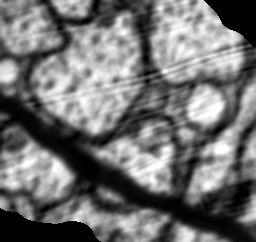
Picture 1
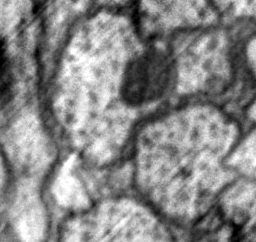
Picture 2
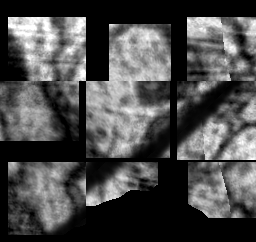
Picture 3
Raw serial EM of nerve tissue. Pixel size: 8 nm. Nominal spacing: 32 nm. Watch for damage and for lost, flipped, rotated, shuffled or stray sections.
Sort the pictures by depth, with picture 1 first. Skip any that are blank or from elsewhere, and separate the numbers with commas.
1, 2, 3

